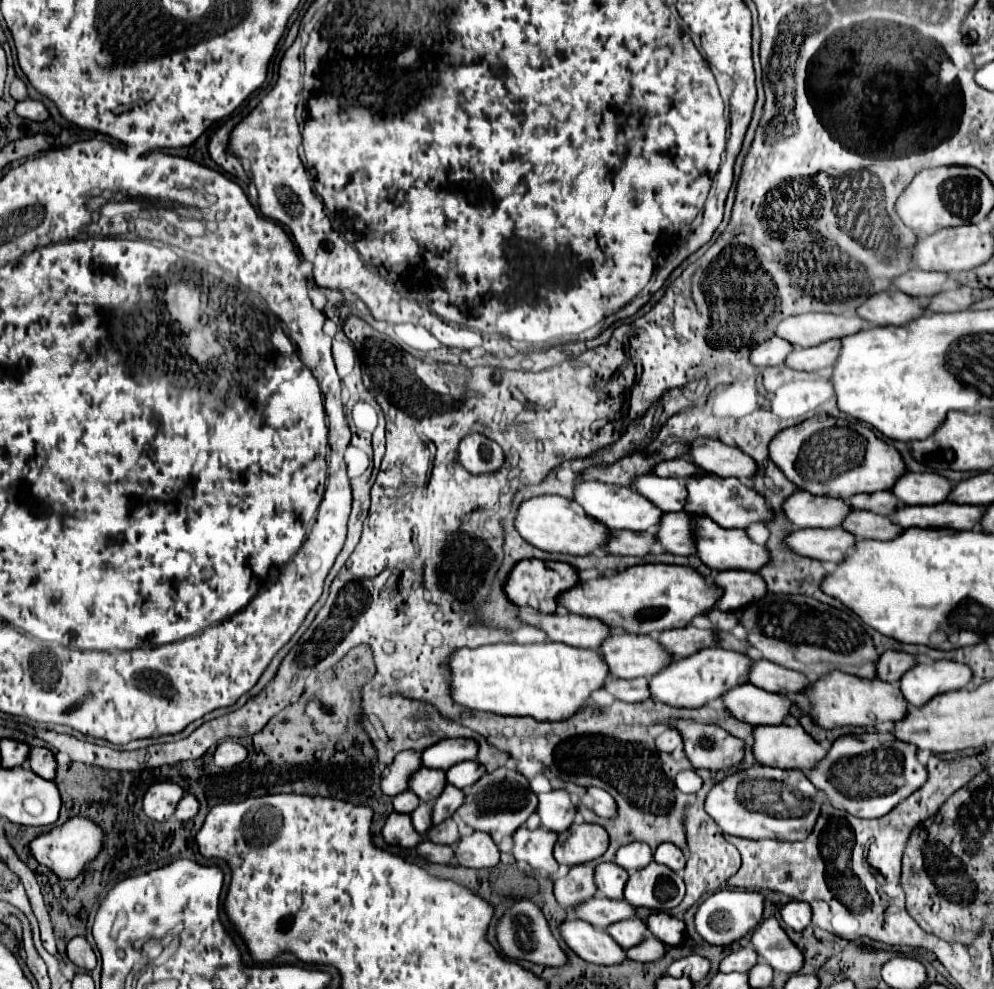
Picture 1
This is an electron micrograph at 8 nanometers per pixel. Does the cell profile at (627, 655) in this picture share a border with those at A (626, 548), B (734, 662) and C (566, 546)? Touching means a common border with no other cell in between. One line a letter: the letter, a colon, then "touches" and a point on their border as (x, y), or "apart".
A: apart
B: touches (660, 670)
C: apart

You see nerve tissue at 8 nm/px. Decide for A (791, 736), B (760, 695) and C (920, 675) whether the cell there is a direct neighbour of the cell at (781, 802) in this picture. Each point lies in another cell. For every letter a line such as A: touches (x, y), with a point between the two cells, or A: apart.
A: touches (777, 767)
B: apart
C: apart

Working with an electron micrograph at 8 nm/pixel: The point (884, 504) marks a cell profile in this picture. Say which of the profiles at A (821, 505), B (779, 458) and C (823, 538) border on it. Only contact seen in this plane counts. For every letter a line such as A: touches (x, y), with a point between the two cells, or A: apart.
A: touches (849, 504)
B: touches (868, 493)
C: apart

